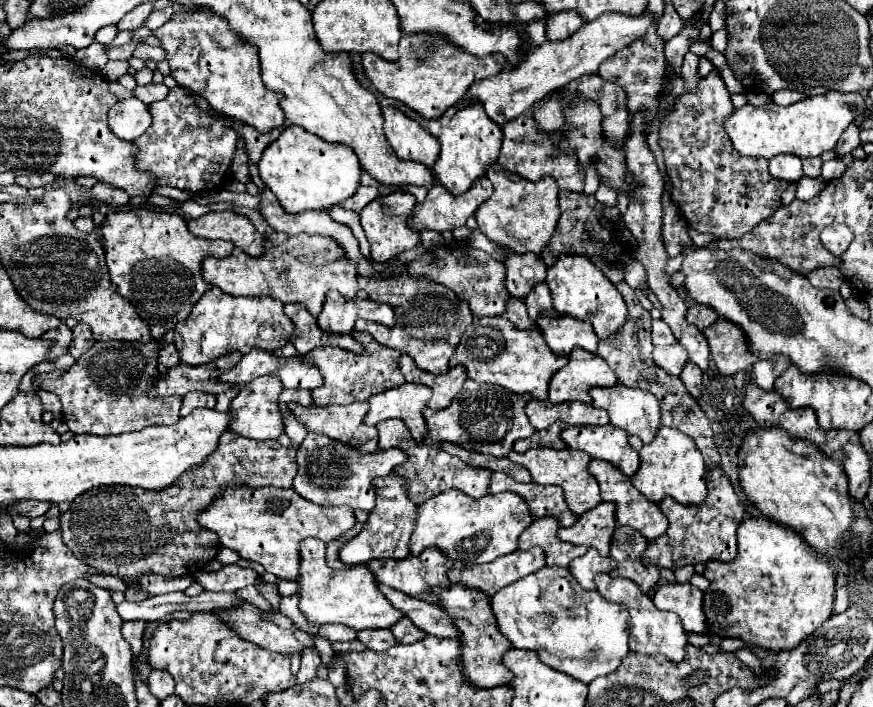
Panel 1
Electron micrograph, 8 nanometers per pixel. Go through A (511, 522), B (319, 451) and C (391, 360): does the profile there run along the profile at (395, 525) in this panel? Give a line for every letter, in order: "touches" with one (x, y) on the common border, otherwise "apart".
A: touches (413, 530)
B: touches (375, 488)
C: apart

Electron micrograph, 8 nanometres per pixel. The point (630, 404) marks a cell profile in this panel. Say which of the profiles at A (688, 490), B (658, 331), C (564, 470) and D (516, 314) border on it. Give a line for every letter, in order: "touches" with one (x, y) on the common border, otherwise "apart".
A: touches (644, 441)
B: apart
C: apart
D: apart

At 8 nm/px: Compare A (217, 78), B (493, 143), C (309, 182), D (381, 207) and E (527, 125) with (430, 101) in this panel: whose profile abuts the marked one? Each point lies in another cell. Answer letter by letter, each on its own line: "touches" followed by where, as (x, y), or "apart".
A: apart
B: touches (447, 110)
C: apart
D: apart
E: apart

